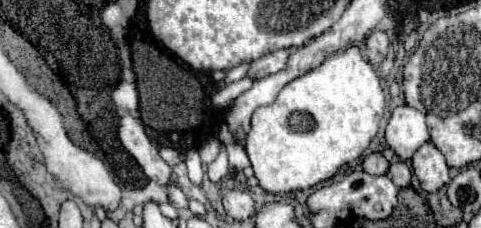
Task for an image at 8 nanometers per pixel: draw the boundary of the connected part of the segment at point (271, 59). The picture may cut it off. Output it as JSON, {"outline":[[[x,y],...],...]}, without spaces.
{"outline":[[[279,49],[279,51],[273,51],[269,55],[263,55],[263,57],[259,57],[257,61],[253,61],[249,65],[247,77],[249,79],[263,79],[267,75],[273,75],[273,73],[277,73],[277,71],[281,71],[285,67],[287,59],[289,59],[287,49]]]}

